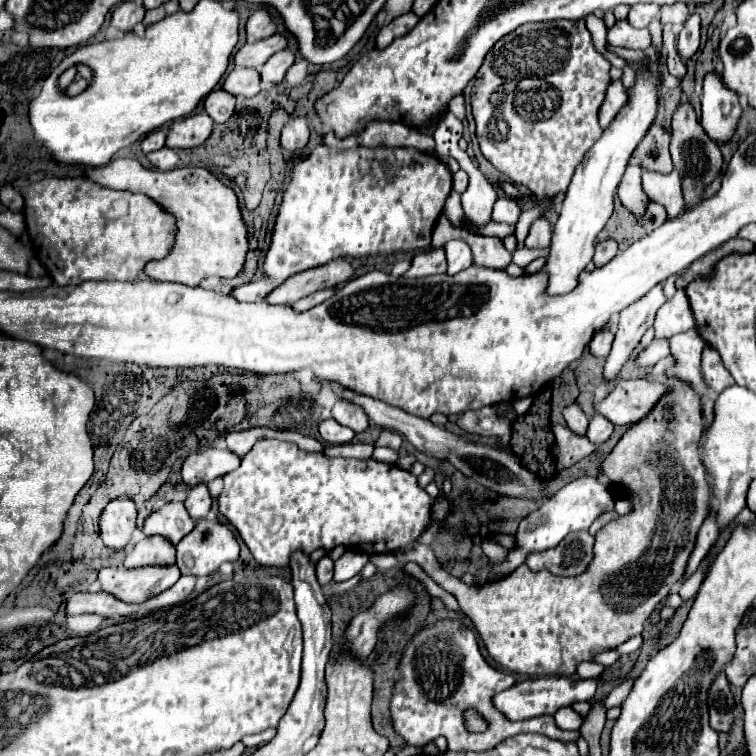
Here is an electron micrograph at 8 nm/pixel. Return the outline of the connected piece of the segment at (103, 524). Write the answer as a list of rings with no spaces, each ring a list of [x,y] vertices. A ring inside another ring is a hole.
[[[128,496],[114,498],[106,504],[98,520],[100,538],[110,548],[124,548],[136,530],[136,506]]]

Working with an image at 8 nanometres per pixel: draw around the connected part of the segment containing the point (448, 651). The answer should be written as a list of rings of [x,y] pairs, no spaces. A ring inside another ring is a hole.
[[[438,620],[434,624],[426,624],[414,632],[398,664],[390,702],[392,728],[406,740],[406,744],[412,746],[424,746],[438,736],[446,736],[448,750],[474,752],[494,748],[500,740],[520,732],[536,732],[562,742],[576,742],[580,738],[580,732],[560,730],[554,722],[554,716],[536,716],[520,722],[508,720],[500,710],[496,710],[492,698],[514,684],[516,678],[512,674],[500,672],[484,660],[476,634],[462,626],[460,620]],[[466,708],[478,710],[490,722],[490,728],[482,734],[468,732],[462,718]]]

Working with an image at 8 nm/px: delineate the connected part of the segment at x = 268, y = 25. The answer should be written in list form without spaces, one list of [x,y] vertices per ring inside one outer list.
[[[256,10],[246,24],[246,34],[250,40],[262,40],[276,32],[276,22],[268,10]]]

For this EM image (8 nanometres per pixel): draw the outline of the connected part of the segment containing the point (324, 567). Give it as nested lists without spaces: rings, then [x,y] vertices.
[[[324,556],[318,564],[316,564],[316,576],[318,576],[318,582],[320,586],[326,586],[332,582],[332,576],[334,576],[334,562],[330,556]]]

